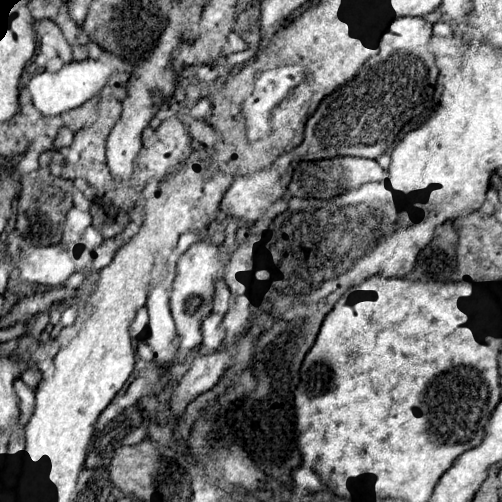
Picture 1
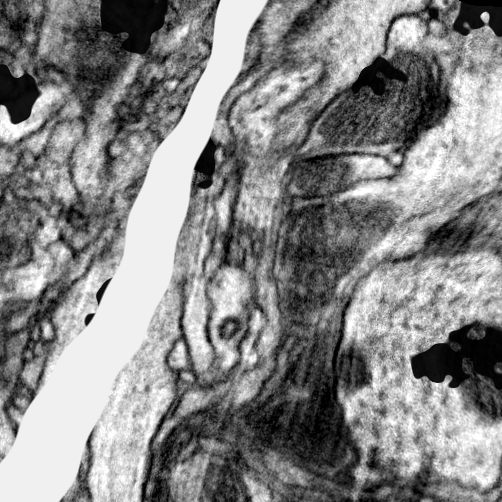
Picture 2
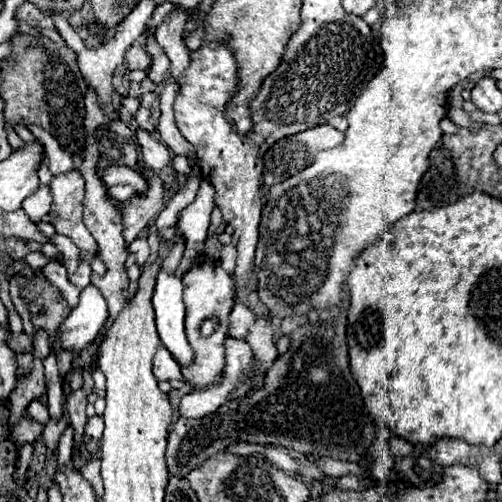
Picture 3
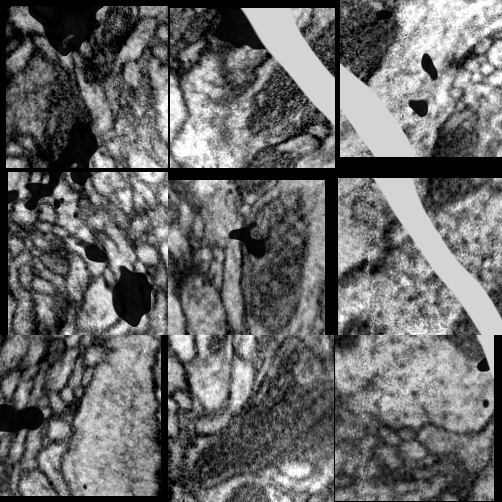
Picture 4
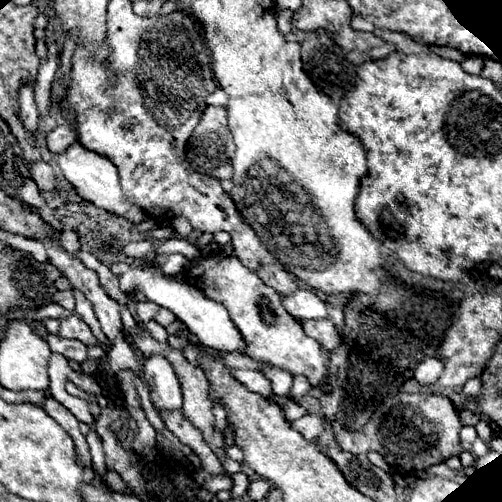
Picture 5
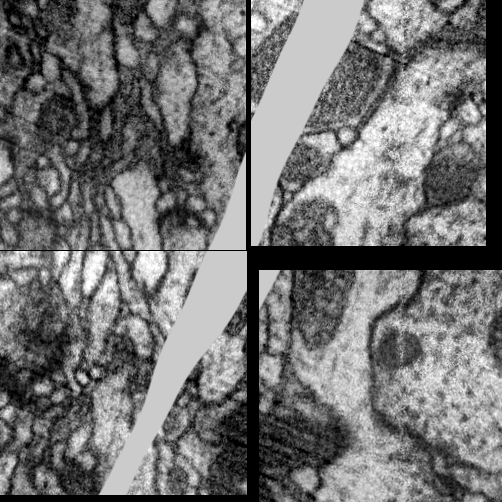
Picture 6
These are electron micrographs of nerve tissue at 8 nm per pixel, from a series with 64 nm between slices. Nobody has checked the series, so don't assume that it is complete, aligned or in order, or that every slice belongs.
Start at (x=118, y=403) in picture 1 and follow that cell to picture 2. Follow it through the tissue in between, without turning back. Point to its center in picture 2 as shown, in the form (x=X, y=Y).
(x=191, y=403)

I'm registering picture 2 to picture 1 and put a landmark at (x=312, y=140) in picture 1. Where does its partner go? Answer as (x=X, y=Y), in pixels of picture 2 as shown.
(x=317, y=138)

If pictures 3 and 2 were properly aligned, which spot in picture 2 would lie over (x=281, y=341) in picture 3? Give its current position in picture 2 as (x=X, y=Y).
(x=282, y=355)

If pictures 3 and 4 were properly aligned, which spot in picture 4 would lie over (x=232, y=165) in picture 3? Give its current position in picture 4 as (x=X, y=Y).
(x=207, y=187)

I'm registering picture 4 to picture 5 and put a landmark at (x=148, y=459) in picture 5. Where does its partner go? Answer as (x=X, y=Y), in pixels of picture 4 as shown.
(x=44, y=319)

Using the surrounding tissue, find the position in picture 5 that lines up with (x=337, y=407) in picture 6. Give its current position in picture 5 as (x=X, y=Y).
(x=396, y=293)

